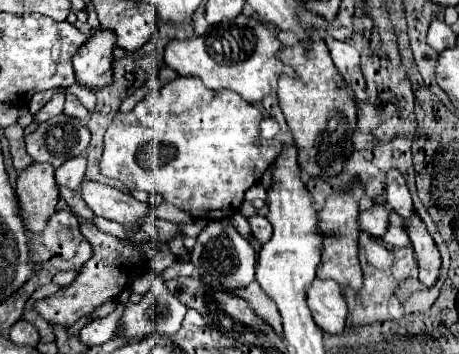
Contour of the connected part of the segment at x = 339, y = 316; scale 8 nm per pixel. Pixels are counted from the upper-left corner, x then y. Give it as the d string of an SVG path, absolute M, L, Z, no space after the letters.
M314 280L308 288L308 306L314 322L328 334L342 334L346 330L348 306L336 282Z

